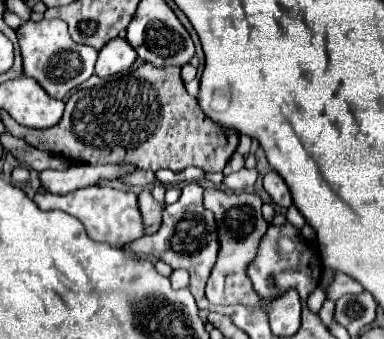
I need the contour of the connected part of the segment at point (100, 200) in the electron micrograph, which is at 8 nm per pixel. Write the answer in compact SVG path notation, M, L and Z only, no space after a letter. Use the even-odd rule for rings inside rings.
M86 186L86 188L74 190L74 192L64 194L64 196L50 194L50 192L38 192L34 196L34 202L42 210L62 210L66 214L76 216L84 224L88 236L96 242L106 242L110 246L120 248L124 244L144 236L142 216L138 212L138 202L136 202L134 192L116 190L112 186Z

